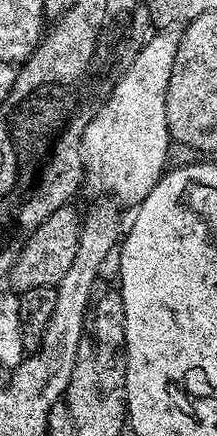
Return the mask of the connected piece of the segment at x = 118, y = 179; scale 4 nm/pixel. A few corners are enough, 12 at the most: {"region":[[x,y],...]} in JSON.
{"region":[[175,28],[153,32],[86,131],[90,192],[135,207],[169,168]]}

